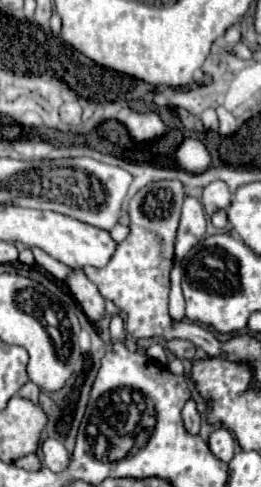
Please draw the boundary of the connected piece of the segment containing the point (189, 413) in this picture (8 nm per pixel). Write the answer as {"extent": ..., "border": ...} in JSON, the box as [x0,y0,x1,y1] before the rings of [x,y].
{"extent":[182,398,200,434],"border":[[[194,398],[186,402],[186,406],[184,406],[184,410],[182,410],[182,418],[184,418],[186,430],[188,430],[190,434],[198,434],[198,430],[200,430],[200,414],[198,414],[198,410],[196,410],[196,400],[194,400]]]}

